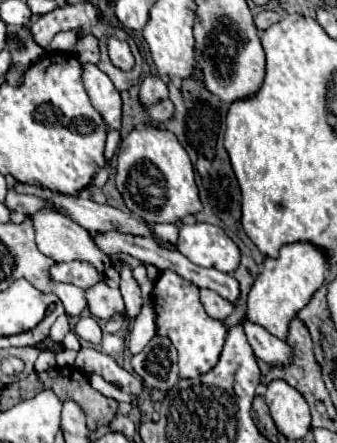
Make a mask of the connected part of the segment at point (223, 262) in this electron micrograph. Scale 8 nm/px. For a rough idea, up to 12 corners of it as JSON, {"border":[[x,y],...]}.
{"border":[[209,223],[179,229],[179,253],[199,267],[233,273],[239,247]]}

